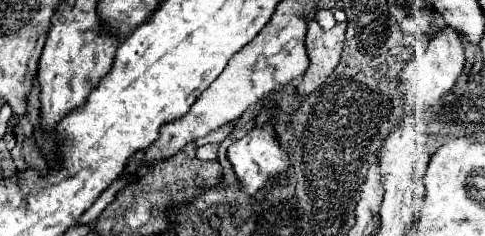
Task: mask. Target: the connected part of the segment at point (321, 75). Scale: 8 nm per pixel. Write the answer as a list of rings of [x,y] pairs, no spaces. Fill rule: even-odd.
[[[314,19],[308,21],[306,53],[310,65],[302,75],[302,81],[296,83],[298,99],[306,99],[306,95],[316,91],[336,69],[342,53],[344,33],[346,33],[346,23],[336,23],[332,29],[322,31]]]

